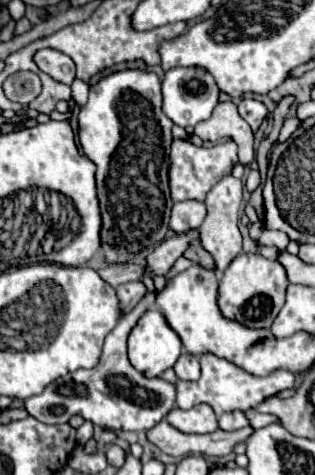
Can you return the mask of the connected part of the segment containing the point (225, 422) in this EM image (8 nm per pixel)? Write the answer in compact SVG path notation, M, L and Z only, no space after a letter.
M231 411L231 413L225 413L219 417L219 427L225 431L235 431L235 429L241 429L247 425L249 425L249 421L245 417L245 411Z

